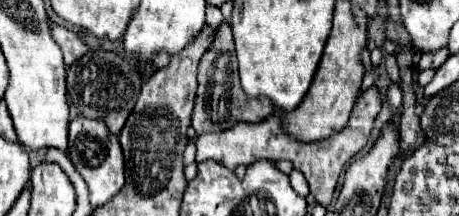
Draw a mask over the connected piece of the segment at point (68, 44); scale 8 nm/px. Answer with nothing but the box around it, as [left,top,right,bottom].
[50,24,88,66]

